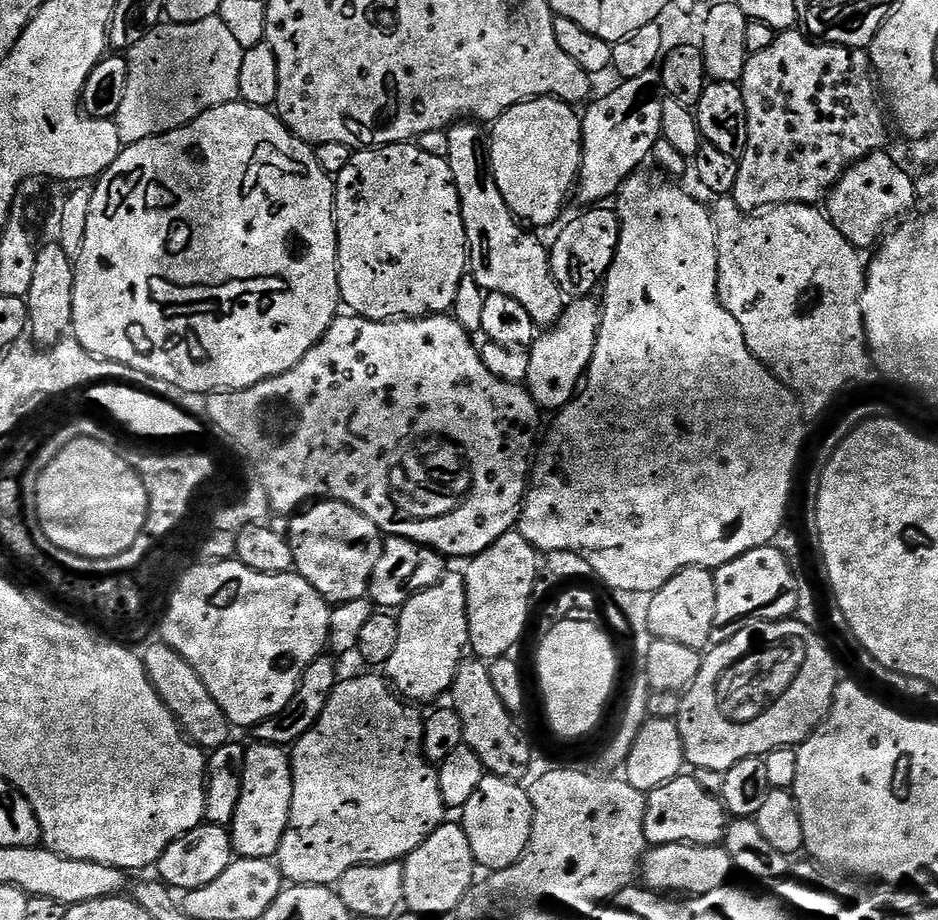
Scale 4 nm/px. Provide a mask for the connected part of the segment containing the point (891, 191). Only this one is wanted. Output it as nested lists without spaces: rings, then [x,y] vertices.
[[[884,150],[871,152],[856,161],[826,194],[828,219],[834,222],[838,234],[842,234],[842,238],[849,240],[857,250],[875,249],[890,226],[907,217],[907,212],[918,199],[915,179],[911,175],[908,177],[907,170],[899,168],[886,153]]]

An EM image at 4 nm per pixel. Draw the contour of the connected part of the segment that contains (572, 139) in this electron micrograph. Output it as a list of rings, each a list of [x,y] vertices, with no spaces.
[[[538,96],[531,100],[523,100],[521,104],[510,106],[494,121],[490,128],[490,162],[494,170],[494,182],[498,182],[498,190],[502,190],[502,198],[506,198],[506,206],[525,225],[552,224],[560,216],[568,195],[573,195],[580,175],[582,162],[582,120],[573,105],[554,96]]]

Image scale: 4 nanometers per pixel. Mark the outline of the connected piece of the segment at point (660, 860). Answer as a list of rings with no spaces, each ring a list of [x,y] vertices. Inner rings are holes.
[[[658,844],[645,851],[642,861],[643,883],[657,894],[710,894],[710,890],[718,890],[733,876],[730,854],[714,844]]]

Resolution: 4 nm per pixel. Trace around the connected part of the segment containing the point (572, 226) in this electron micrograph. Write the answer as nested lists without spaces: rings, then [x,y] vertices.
[[[592,206],[581,216],[576,216],[556,236],[556,241],[551,241],[550,255],[552,257],[552,273],[558,282],[558,286],[568,298],[586,298],[592,292],[601,287],[602,281],[607,276],[610,266],[616,257],[618,242],[620,241],[620,217],[615,211],[612,212],[608,206]]]

